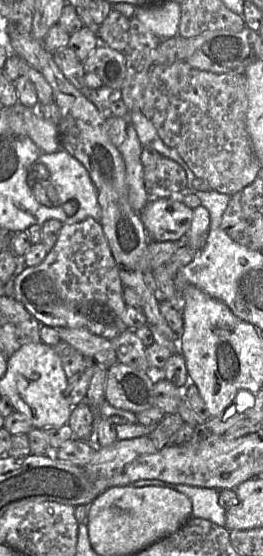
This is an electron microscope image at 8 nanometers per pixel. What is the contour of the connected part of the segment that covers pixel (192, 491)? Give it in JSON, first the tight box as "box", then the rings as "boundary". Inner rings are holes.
{"box":[131,480,226,527],"boundary":[[[139,480],[131,484],[133,487],[158,486],[166,487],[186,495],[192,503],[193,518],[209,520],[225,527],[226,509],[218,502],[219,490],[214,488],[195,487],[184,484],[167,483],[160,480]]]}

